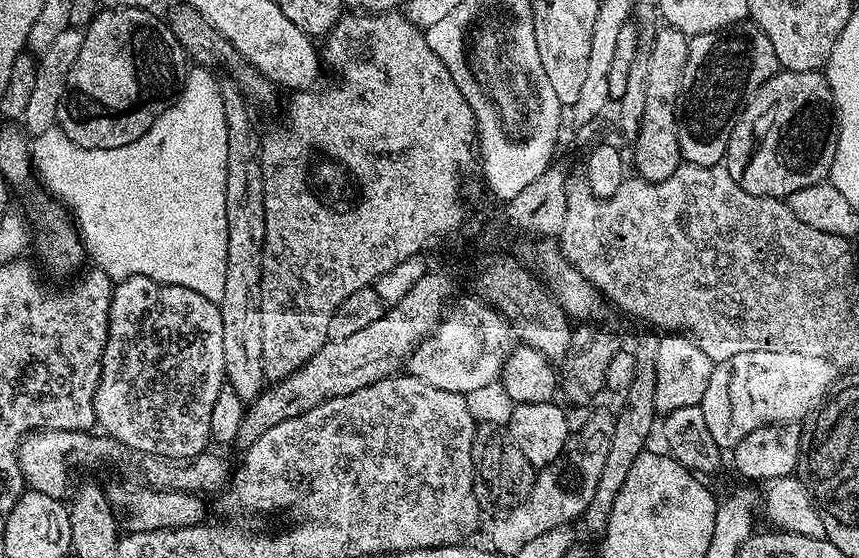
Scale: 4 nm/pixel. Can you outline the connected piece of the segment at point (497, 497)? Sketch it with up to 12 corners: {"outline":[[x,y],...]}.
{"outline":[[477,424],[474,494],[484,512],[527,500],[537,469],[507,427]]}

